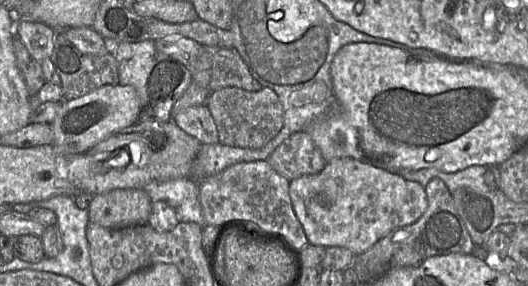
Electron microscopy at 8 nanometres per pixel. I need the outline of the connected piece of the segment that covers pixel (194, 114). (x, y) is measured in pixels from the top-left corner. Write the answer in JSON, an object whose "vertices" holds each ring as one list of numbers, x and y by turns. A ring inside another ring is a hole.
{"vertices":[[207,105,185,108,176,113,171,120,201,144,219,142,217,127]]}

